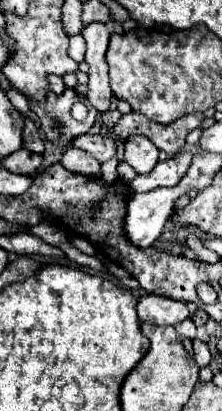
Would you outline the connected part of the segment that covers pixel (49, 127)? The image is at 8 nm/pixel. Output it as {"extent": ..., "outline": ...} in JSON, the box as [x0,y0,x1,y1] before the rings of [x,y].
{"extent":[32,89,98,145],"outline":[[[66,89],[62,95],[50,93],[50,99],[46,101],[46,105],[38,105],[38,109],[32,109],[42,123],[42,129],[46,133],[46,139],[58,145],[66,145],[70,143],[74,137],[88,133],[88,129],[94,125],[98,111],[88,105],[88,119],[86,121],[76,121],[70,115],[70,107],[76,101],[86,101],[84,97],[80,97],[74,89]]]}

